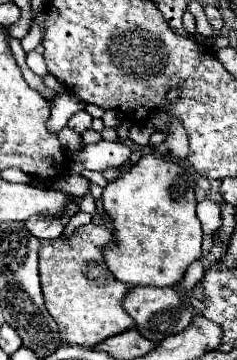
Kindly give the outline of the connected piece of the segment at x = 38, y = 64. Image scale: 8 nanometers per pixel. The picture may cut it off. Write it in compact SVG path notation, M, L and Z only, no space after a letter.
M31 51L31 53L27 53L27 65L37 73L37 75L45 75L47 73L47 69L45 69L45 59L43 59L43 55L39 55L39 53L35 53L35 51Z

